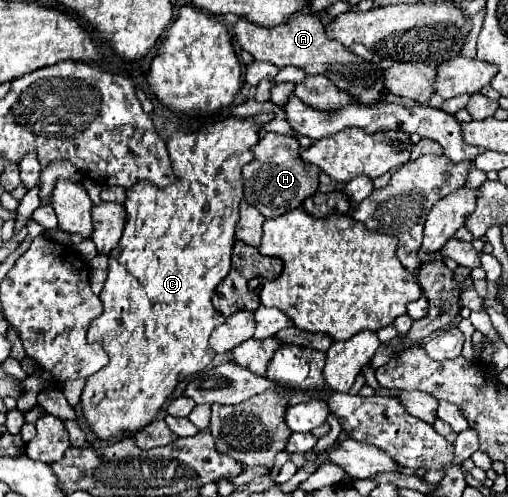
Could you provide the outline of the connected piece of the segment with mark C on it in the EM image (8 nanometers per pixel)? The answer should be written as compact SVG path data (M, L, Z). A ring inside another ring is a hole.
M259 114L249 120L225 118L215 122L215 134L207 130L185 132L177 130L167 142L171 166L177 176L173 188L153 188L153 184L139 184L127 190L125 210L127 222L123 236L109 254L109 276L99 294L103 314L95 318L87 332L87 342L101 342L109 354L109 364L87 378L81 394L81 414L99 442L121 440L145 428L161 412L163 404L173 396L179 380L205 370L215 352L207 340L225 316L215 310L211 298L217 286L231 270L231 252L235 242L235 224L239 220L239 202L243 198L241 168L253 160L251 146L257 144L259 128L271 120L273 114Z

